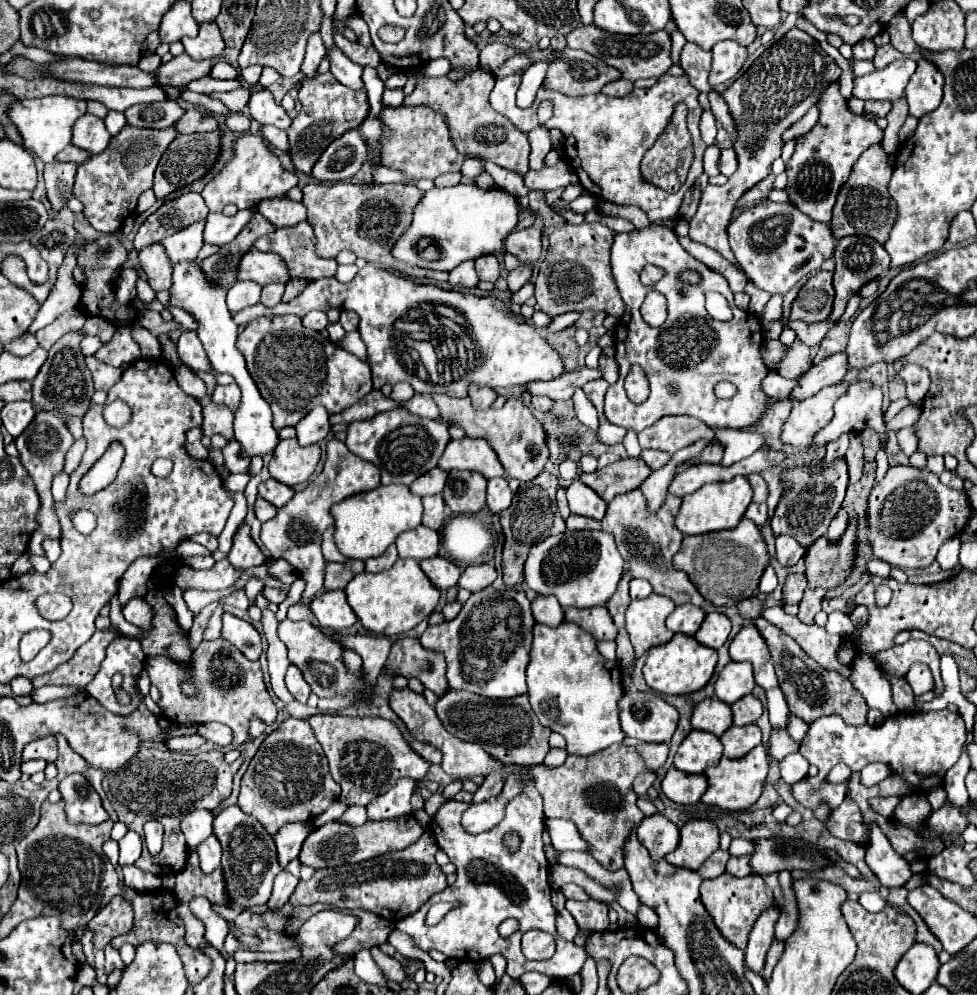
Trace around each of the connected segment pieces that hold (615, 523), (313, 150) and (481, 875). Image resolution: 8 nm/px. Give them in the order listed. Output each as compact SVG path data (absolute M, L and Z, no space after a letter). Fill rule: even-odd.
M635 489L625 495L617 495L609 503L607 513L601 521L601 529L615 537L619 553L623 555L627 565L625 573L637 579L647 579L653 585L653 591L657 595L665 595L673 599L675 605L683 605L683 603L701 605L703 597L699 595L695 585L689 581L687 573L673 567L673 555L679 551L681 539L683 539L683 533L679 533L679 529L673 525L679 505L681 505L681 497L667 493L665 505L659 507L655 515L647 515L647 499L643 499L643 493Z
M319 75L313 79L303 79L301 89L299 89L299 103L301 111L293 119L291 127L287 129L289 145L291 145L291 159L297 171L311 173L313 165L317 163L319 155L339 139L339 135L359 129L359 123L369 113L369 103L367 103L367 91L351 91L349 87L343 87L339 81L335 81L331 75Z
M527 779L527 785L521 795L511 799L505 807L505 817L499 825L495 825L491 831L469 835L461 829L461 813L467 809L467 803L459 803L449 799L449 803L443 803L437 811L437 815L431 821L431 831L435 833L435 839L439 847L449 855L451 863L457 867L457 881L447 887L445 891L433 895L419 911L413 915L403 917L395 923L399 931L405 931L413 937L415 945L423 951L441 951L445 957L459 959L459 961L485 961L491 955L499 953L507 959L507 975L513 979L519 979L523 973L539 971L557 979L565 979L573 973L579 973L587 953L583 947L577 947L573 941L565 941L559 937L555 927L557 911L551 903L551 885L549 885L549 863L543 851L543 799L533 787L533 783ZM515 831L521 835L521 849L517 853L507 853L499 845L499 833ZM439 901L461 901L459 909L449 911L437 925L427 925L427 911L431 905ZM505 919L517 919L519 931L501 937L497 927ZM527 929L543 929L551 933L557 941L557 951L547 961L529 961L521 953L521 937Z

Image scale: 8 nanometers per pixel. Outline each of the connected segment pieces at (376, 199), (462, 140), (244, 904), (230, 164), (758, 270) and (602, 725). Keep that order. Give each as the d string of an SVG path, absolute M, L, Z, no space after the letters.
M309 183L303 187L303 205L307 207L307 221L315 229L315 251L323 257L335 257L343 249L351 249L357 257L367 259L369 263L379 263L383 269L399 271L407 277L429 277L438 283L447 281L445 271L419 269L405 265L389 255L389 249L399 239L399 235L411 223L413 207L419 203L423 191L411 185L383 185L373 187L367 193L361 193L353 183Z
M411 67L409 77L417 77L417 85L413 93L405 97L405 103L407 105L427 103L431 109L443 113L449 121L451 139L459 153L469 157L479 157L481 161L493 161L499 167L521 173L521 175L529 171L529 153L531 153L529 137L521 133L519 129L515 129L515 125L507 117L499 115L489 105L489 91L495 84L495 77L491 73L481 69L473 71L461 83L477 83L477 85L459 89L455 93L453 93L453 83L447 77L423 77L419 75L419 67Z
M237 805L223 809L215 817L213 833L223 847L221 867L223 867L223 877L225 877L229 909L243 913L243 911L247 911L247 907L265 905L271 895L273 879L275 879L275 875L281 873L273 837L269 833L265 833L265 829L261 827L259 821L245 815Z
M239 135L233 141L233 159L225 163L225 167L205 185L201 191L209 211L223 211L227 203L237 205L239 209L255 209L259 201L267 197L281 197L285 191L297 185L297 175L283 169L281 161L275 153L271 153L261 135Z
M769 199L741 211L727 227L727 235L741 269L759 289L771 295L785 295L801 277L821 269L821 263L831 259L837 247L837 239L827 223L807 219L791 203L773 203Z
M563 621L559 627L535 625L531 661L527 667L527 695L541 725L561 733L567 739L571 755L591 755L615 743L623 743L625 735L619 723L619 699L623 697L621 675L609 669L597 651L593 639L581 627Z

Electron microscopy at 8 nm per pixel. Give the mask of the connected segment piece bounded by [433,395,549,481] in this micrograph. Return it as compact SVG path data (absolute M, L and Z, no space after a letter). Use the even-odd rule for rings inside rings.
M433 395L433 399L441 409L443 421L463 427L469 437L483 437L493 447L509 477L517 481L531 481L543 471L543 465L549 459L549 449L545 445L545 431L543 425L533 417L531 409L523 405L521 399L509 399L501 409L487 409L487 411L473 409L469 397L455 399L449 395Z

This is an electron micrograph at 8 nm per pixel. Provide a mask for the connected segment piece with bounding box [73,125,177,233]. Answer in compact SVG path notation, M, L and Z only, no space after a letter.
M125 125L111 139L111 145L103 153L93 155L89 161L79 165L73 185L73 197L83 203L83 215L97 231L115 233L123 227L123 221L137 207L137 197L153 185L155 167L163 151L175 137L177 137L175 127L157 131Z

